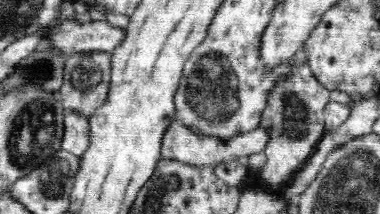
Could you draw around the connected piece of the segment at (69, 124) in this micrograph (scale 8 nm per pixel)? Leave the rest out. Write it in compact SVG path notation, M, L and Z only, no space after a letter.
M64 111L63 127L62 149L82 156L91 141L89 116L85 115L84 111Z

